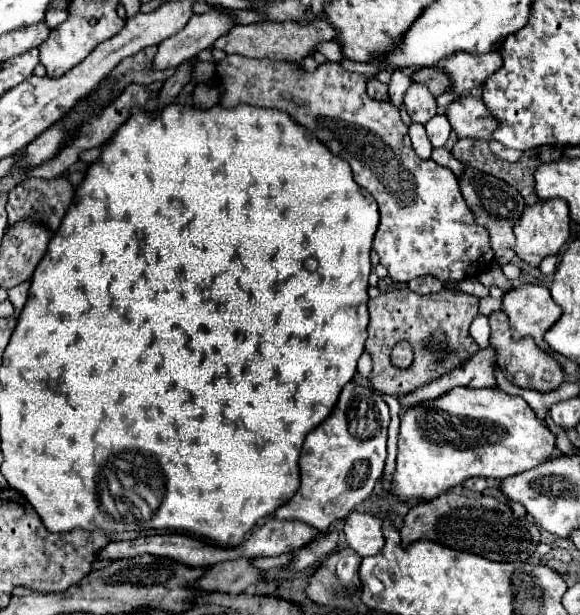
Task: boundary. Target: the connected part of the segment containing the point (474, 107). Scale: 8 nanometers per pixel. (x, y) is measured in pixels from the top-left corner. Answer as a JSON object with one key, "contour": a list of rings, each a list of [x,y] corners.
{"contour":[[[463,95],[459,99],[455,99],[447,111],[445,111],[453,131],[457,133],[457,137],[473,137],[473,139],[483,139],[489,143],[491,151],[505,159],[505,161],[517,161],[521,157],[519,151],[511,151],[505,149],[501,143],[497,143],[491,133],[497,127],[497,123],[491,119],[489,113],[485,113],[485,103],[481,97],[477,95]]]}

